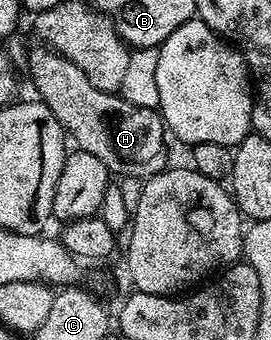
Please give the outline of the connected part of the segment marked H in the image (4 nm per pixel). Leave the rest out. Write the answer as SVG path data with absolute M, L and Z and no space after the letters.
M39 47L32 48L28 52L28 72L32 75L33 86L36 87L35 95L52 111L54 118L58 118L61 128L70 137L71 143L72 140L76 143L73 145L79 151L94 154L94 158L98 158L108 167L109 173L116 175L117 172L120 176L147 178L156 176L169 167L169 137L166 135L164 118L157 109L139 108L125 100L123 95L98 90L98 86L94 86L94 82L90 82L90 78L86 78L86 74L82 74L82 70L78 70L74 62L59 56L53 48Z

